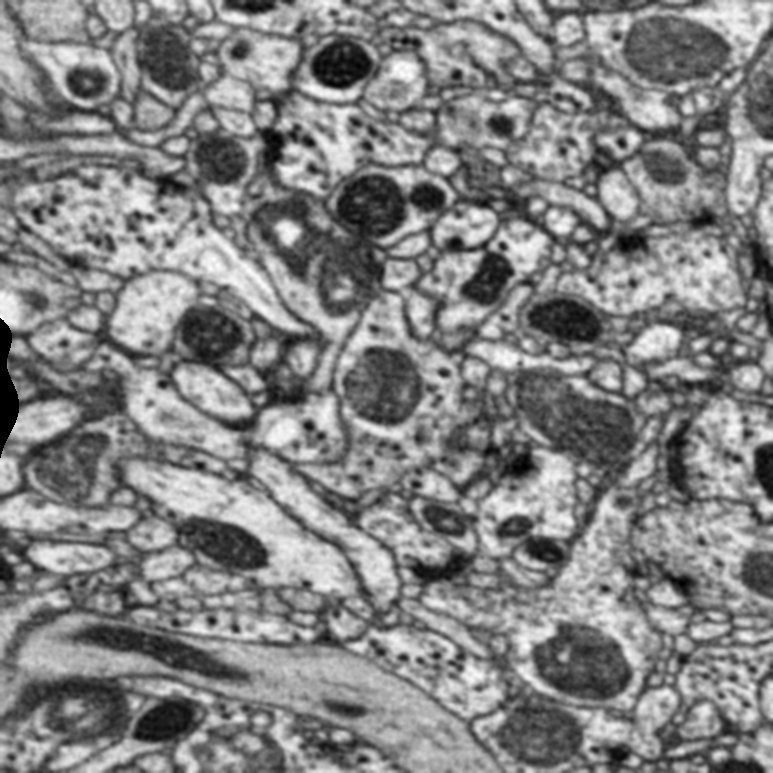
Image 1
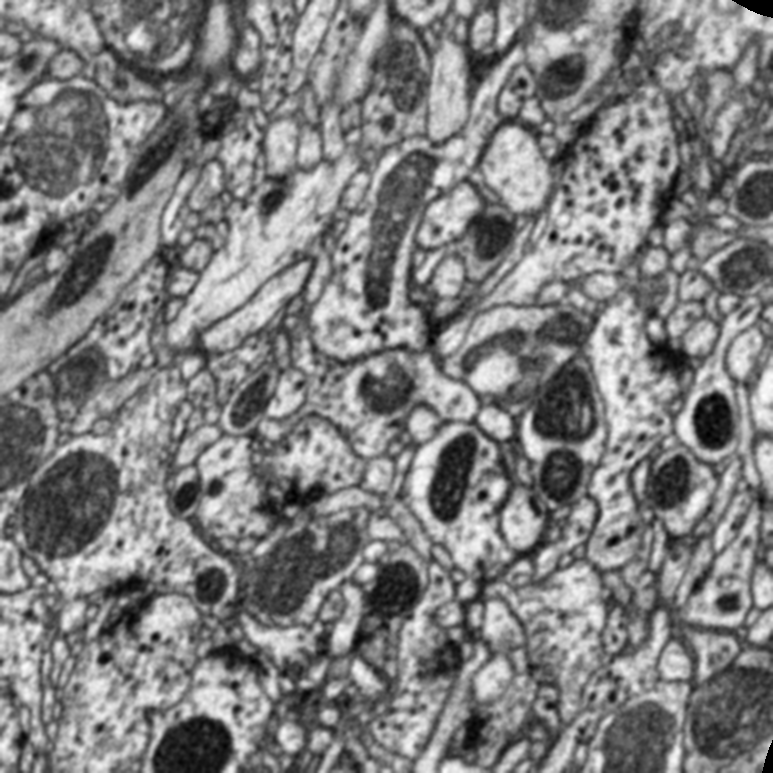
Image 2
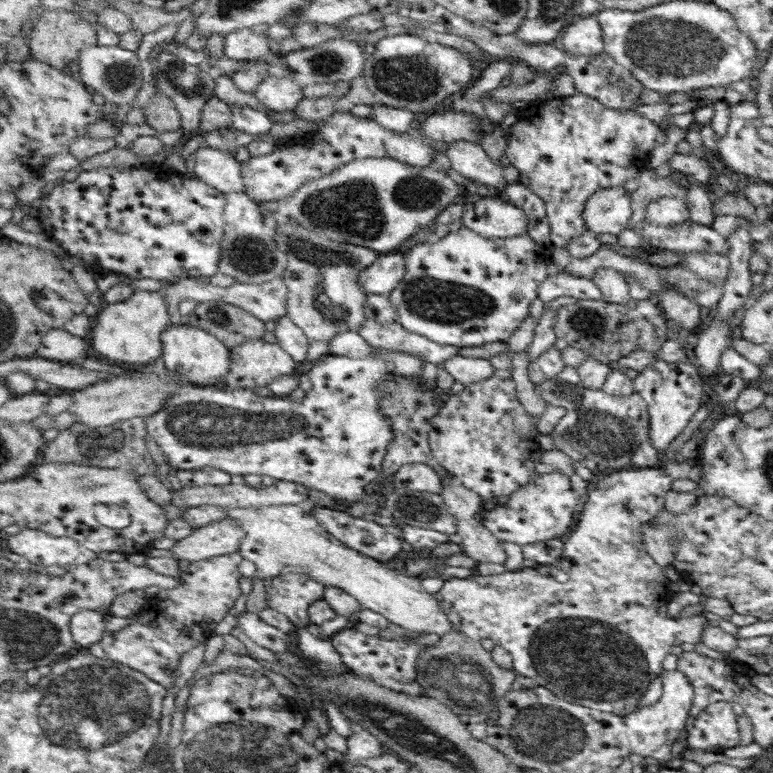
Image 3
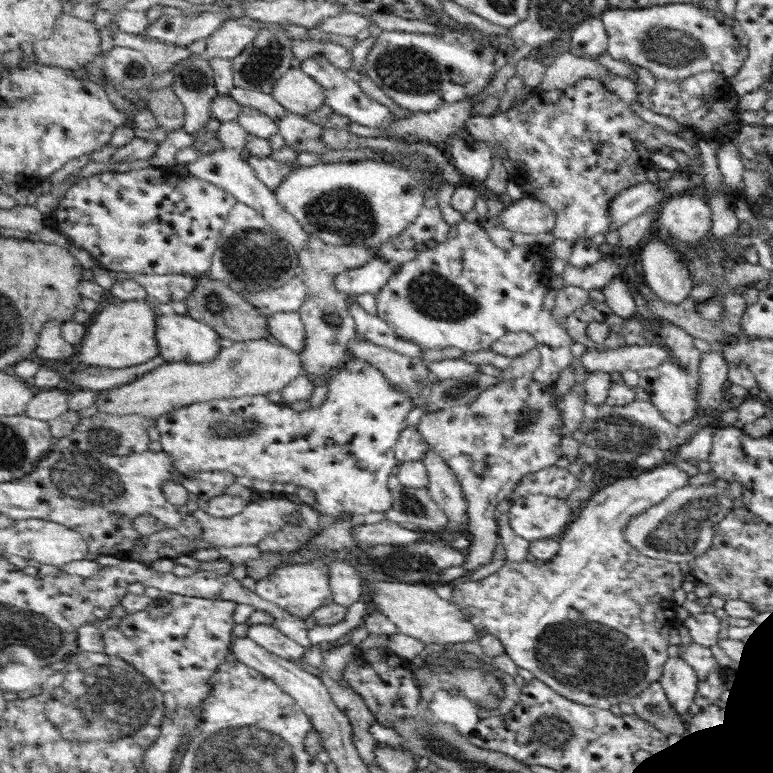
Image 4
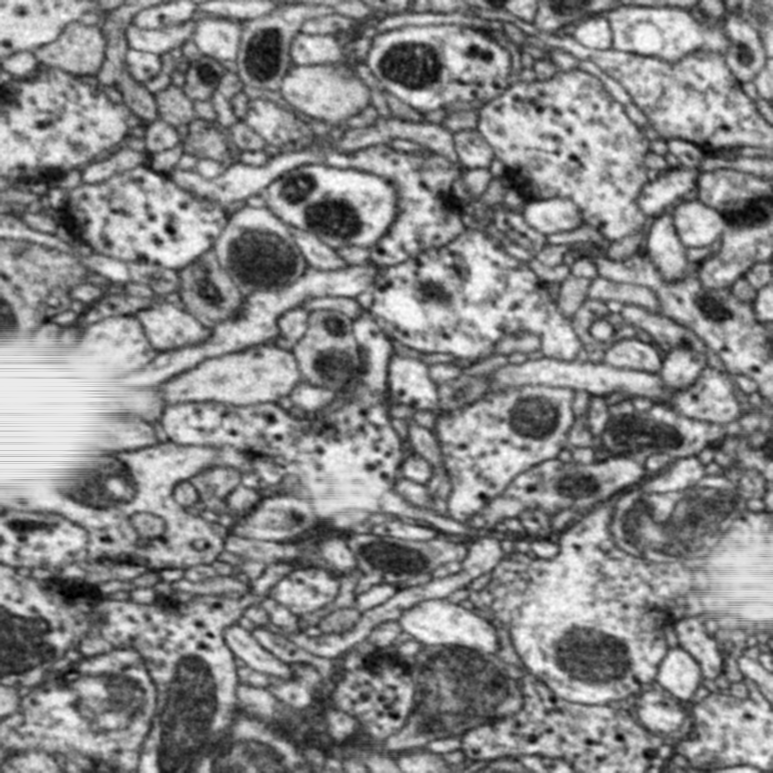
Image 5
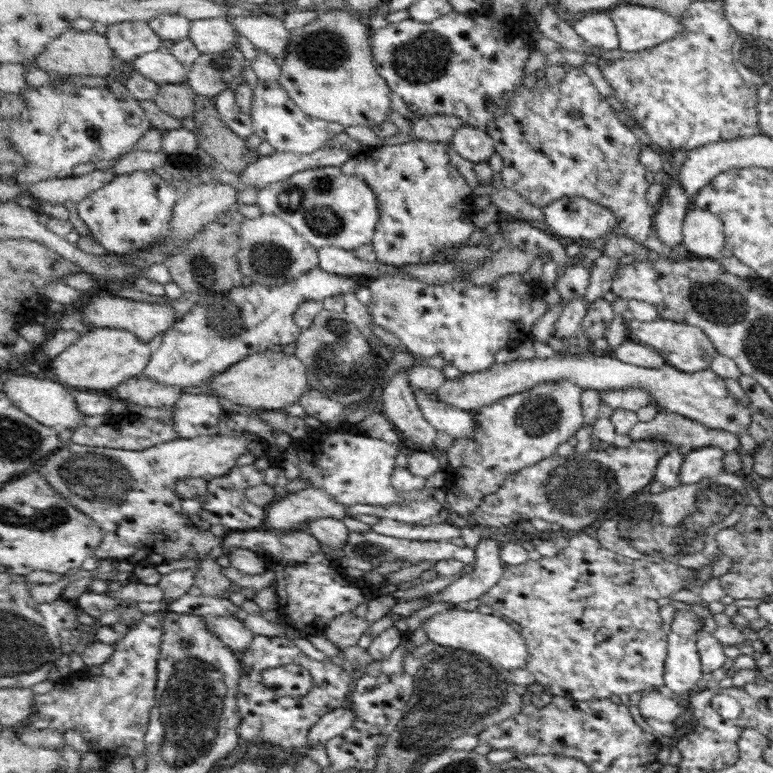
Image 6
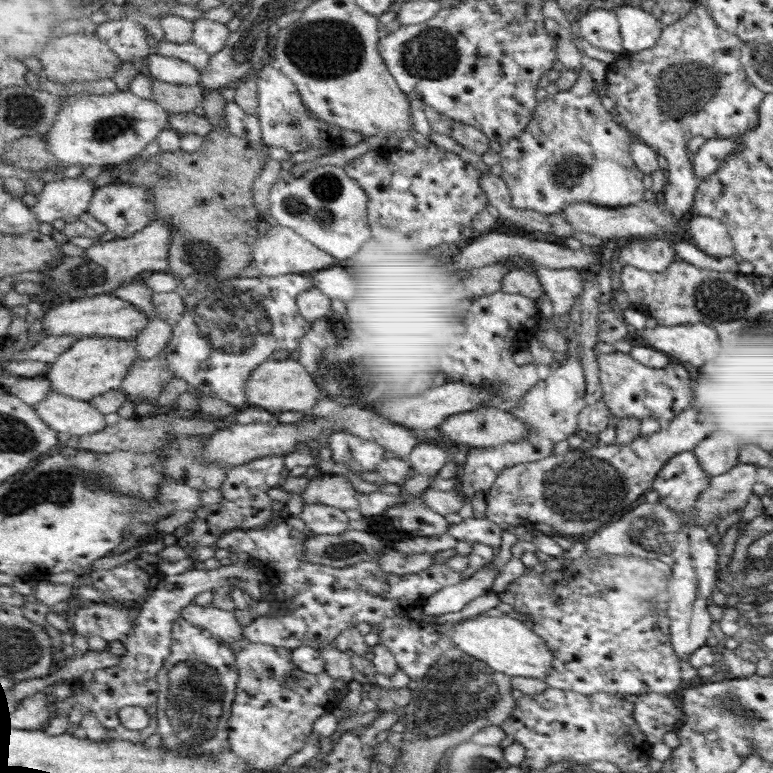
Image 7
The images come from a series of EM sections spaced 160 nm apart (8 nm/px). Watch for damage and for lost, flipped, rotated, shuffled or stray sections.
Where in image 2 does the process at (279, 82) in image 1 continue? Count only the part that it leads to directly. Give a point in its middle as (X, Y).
(741, 356)

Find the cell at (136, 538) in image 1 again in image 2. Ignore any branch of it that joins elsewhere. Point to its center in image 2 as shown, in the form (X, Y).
(308, 154)

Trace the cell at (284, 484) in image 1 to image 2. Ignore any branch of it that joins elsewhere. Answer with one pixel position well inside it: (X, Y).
(252, 320)

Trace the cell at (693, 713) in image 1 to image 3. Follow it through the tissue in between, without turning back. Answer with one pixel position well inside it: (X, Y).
(715, 730)

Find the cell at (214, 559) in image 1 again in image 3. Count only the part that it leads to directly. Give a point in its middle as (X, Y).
(284, 539)

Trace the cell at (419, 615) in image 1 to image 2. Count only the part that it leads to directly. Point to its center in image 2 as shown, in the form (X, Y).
(103, 397)

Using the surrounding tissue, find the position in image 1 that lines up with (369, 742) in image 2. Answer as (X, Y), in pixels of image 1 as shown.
(734, 308)

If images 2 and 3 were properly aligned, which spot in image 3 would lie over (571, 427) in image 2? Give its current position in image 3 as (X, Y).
(376, 198)

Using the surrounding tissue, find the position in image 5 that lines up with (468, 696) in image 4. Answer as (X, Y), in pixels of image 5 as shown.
(468, 696)

